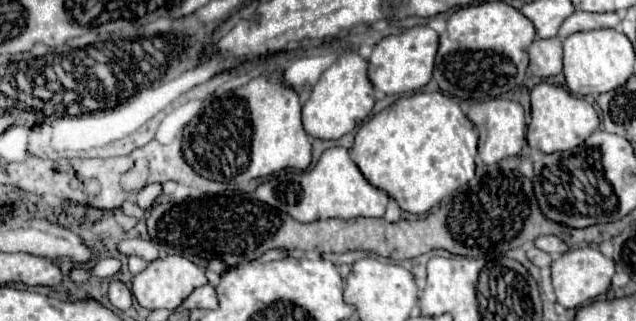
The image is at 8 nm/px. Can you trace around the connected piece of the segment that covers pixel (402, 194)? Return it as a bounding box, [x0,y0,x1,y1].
[352,93,478,215]

